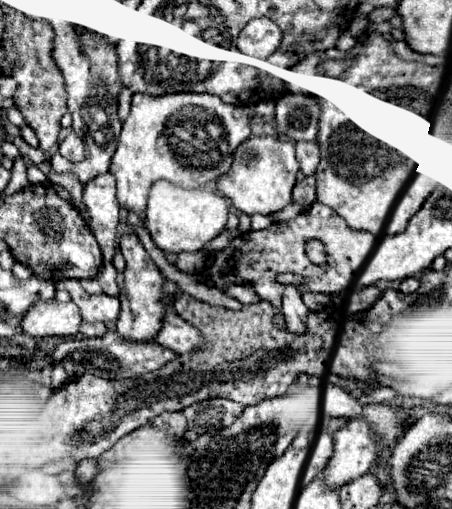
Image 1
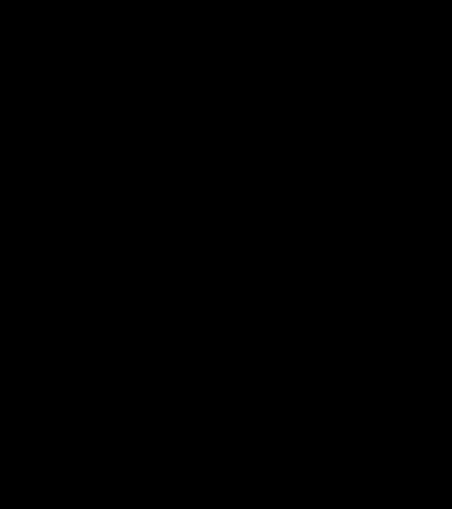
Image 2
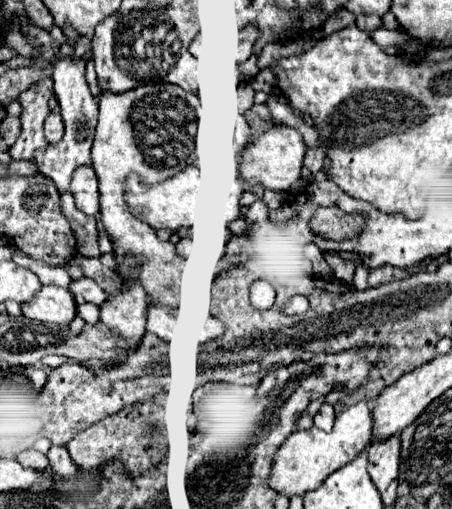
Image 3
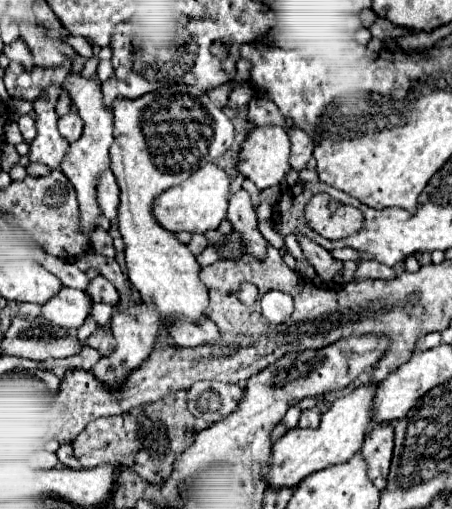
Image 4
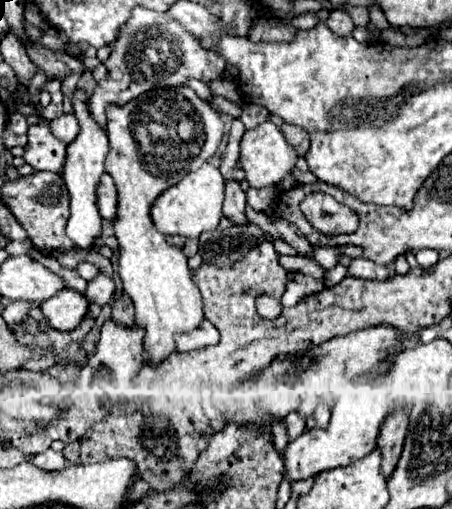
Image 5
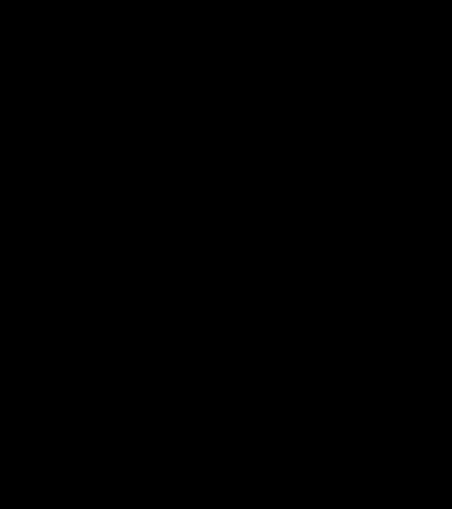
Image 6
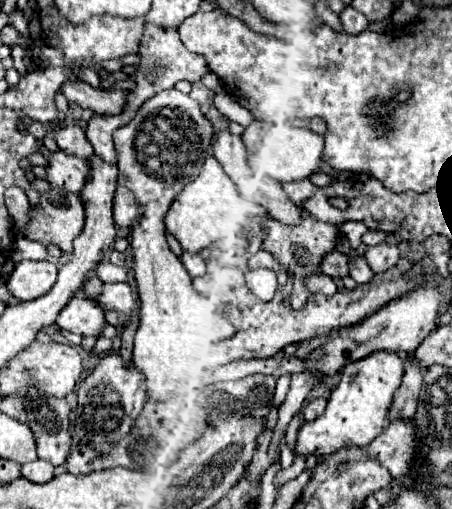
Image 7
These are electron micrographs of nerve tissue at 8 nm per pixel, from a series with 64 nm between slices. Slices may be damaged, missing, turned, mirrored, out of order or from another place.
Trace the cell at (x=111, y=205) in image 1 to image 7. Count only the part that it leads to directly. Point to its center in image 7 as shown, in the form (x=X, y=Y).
(x=126, y=212)

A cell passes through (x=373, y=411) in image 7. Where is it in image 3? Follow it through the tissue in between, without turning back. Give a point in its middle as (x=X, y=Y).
(x=309, y=459)

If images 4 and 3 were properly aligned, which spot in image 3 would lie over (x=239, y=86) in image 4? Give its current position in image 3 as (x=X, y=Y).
(x=254, y=87)

